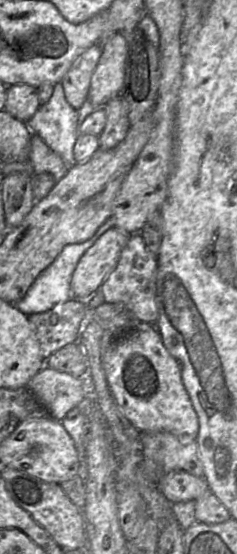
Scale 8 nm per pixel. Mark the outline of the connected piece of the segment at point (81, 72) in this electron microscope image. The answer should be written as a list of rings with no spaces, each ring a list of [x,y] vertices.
[[[99,42],[88,48],[75,59],[61,81],[67,101],[76,110],[80,110],[87,100],[91,77],[101,52]]]

